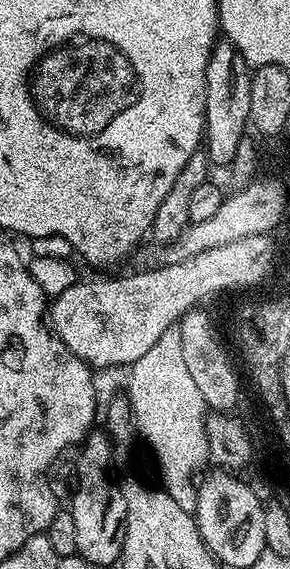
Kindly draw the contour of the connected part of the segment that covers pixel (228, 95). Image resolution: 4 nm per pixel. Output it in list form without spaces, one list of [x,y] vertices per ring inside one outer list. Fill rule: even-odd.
[[[227,40],[217,41],[206,66],[206,108],[204,109],[203,149],[213,167],[231,167],[239,142],[246,136],[250,123],[250,80],[248,61]]]

